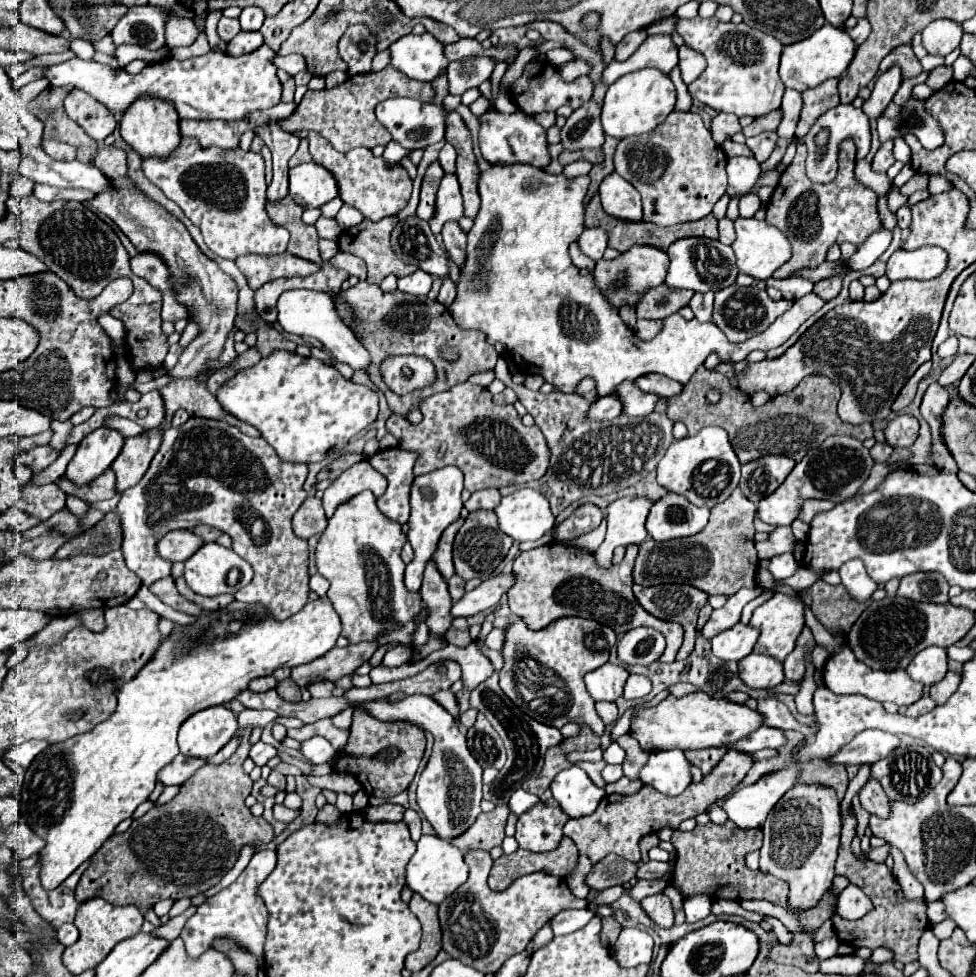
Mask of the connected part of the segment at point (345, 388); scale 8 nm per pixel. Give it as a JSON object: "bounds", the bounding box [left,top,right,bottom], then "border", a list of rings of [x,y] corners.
{"bounds":[217,352,379,464],"border":[[[273,352],[267,360],[261,360],[253,368],[241,370],[233,380],[219,388],[217,400],[229,414],[255,426],[283,460],[307,464],[327,458],[327,454],[333,452],[331,448],[345,448],[355,434],[375,422],[379,412],[377,394],[367,386],[353,384],[351,380],[343,378],[335,366],[325,366],[317,358],[303,358],[289,352]]]}

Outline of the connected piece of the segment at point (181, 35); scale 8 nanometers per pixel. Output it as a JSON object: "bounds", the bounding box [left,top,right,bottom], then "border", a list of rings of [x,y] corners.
{"bounds":[167,18,199,48],"border":[[[171,18],[167,22],[167,46],[169,48],[179,48],[179,46],[191,46],[197,40],[199,32],[193,24],[193,20],[179,20],[179,18]]]}

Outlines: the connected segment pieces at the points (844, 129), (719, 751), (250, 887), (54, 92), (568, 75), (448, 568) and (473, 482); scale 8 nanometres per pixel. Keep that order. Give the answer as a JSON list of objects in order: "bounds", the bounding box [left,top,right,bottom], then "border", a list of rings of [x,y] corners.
[{"bounds":[811,104,871,176],"border":[[[839,104],[837,108],[831,108],[825,112],[813,126],[811,132],[815,136],[821,130],[829,130],[829,142],[825,144],[825,150],[833,150],[833,164],[835,170],[831,170],[831,176],[837,174],[837,154],[839,154],[839,144],[845,138],[851,138],[857,146],[857,160],[865,158],[869,148],[871,148],[871,138],[869,138],[869,118],[861,108],[855,108],[853,104]]]},{"bounds":[685,748,725,774],"border":[[[701,748],[701,750],[685,750],[687,760],[697,766],[703,774],[707,774],[711,768],[715,768],[717,760],[725,754],[725,748]]]},{"bounds":[181,850,277,958],"border":[[[259,850],[253,854],[249,866],[241,872],[241,876],[215,896],[211,896],[203,906],[197,908],[197,912],[187,920],[181,938],[185,942],[189,956],[201,956],[215,938],[229,936],[237,940],[241,946],[245,946],[249,952],[255,954],[255,958],[263,958],[263,940],[265,940],[265,928],[267,928],[267,908],[259,896],[259,884],[273,872],[277,864],[277,854],[273,850]]]},{"bounds":[25,88,99,164],"border":[[[45,88],[35,98],[35,100],[43,100],[43,106],[33,104],[33,100],[25,101],[25,104],[39,120],[41,120],[41,114],[45,116],[43,120],[44,139],[54,139],[74,145],[78,151],[77,159],[91,164],[91,158],[97,153],[99,145],[65,113],[63,103],[69,92],[71,88]]]},{"bounds":[559,60,591,82],"border":[[[575,60],[575,62],[559,66],[559,74],[563,74],[563,80],[567,80],[567,82],[571,82],[579,76],[587,76],[589,70],[591,70],[591,64],[585,60]]]},{"bounds":[435,518,463,580],"border":[[[459,518],[455,524],[451,524],[451,528],[447,528],[439,540],[439,548],[435,552],[435,566],[441,572],[441,576],[445,580],[449,580],[455,572],[453,572],[453,560],[451,560],[451,546],[453,546],[453,538],[457,534],[457,530],[461,528],[463,518]]]},{"bounds":[387,382,549,492],"border":[[[463,382],[451,390],[429,396],[421,402],[419,410],[423,420],[415,426],[397,414],[387,420],[387,430],[399,440],[399,446],[419,452],[419,460],[413,468],[415,476],[451,464],[465,474],[465,488],[475,492],[481,488],[539,480],[547,472],[549,448],[541,430],[537,426],[523,426],[513,406],[493,404],[487,388]]]}]

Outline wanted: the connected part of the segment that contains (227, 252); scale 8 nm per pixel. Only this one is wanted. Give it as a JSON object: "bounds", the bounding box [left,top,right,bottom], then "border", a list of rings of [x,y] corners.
{"bounds":[143,138,289,260],"border":[[[183,138],[181,144],[163,158],[143,158],[143,174],[165,192],[169,200],[173,200],[185,216],[201,230],[205,244],[221,258],[235,260],[243,254],[281,254],[287,248],[289,232],[273,224],[271,218],[265,212],[265,160],[261,154],[255,152],[243,152],[241,148],[223,150],[217,146],[201,148],[195,138]]]}

